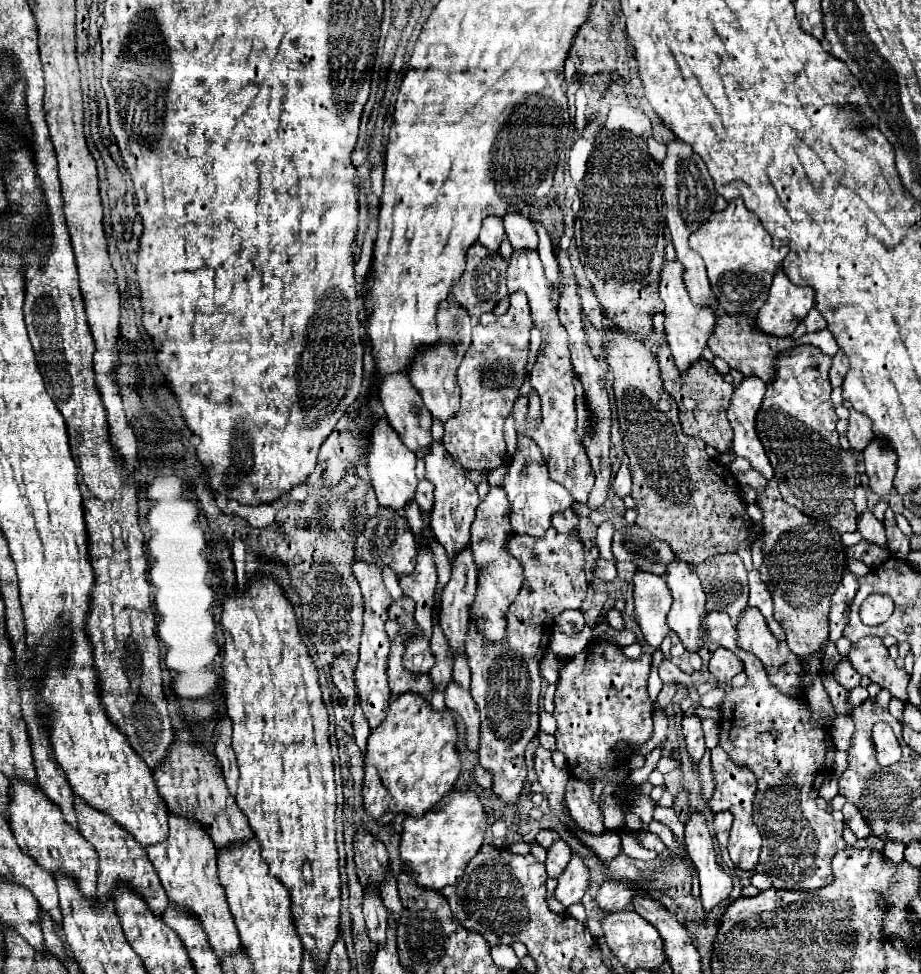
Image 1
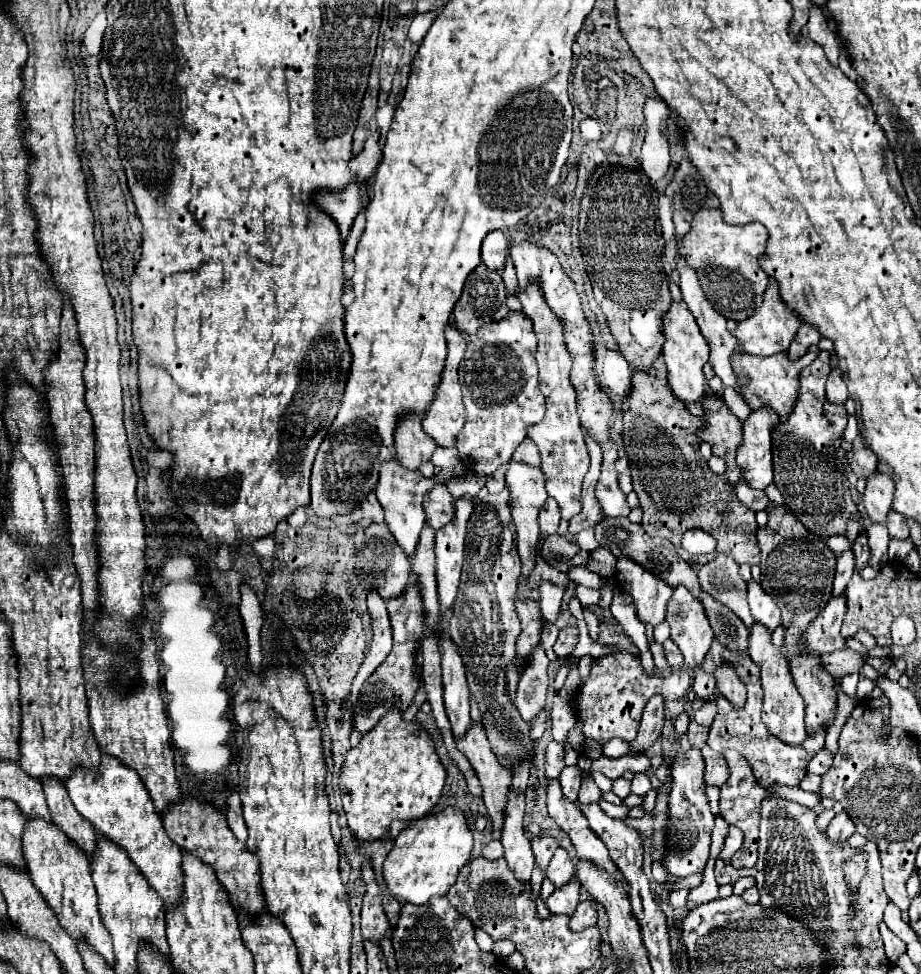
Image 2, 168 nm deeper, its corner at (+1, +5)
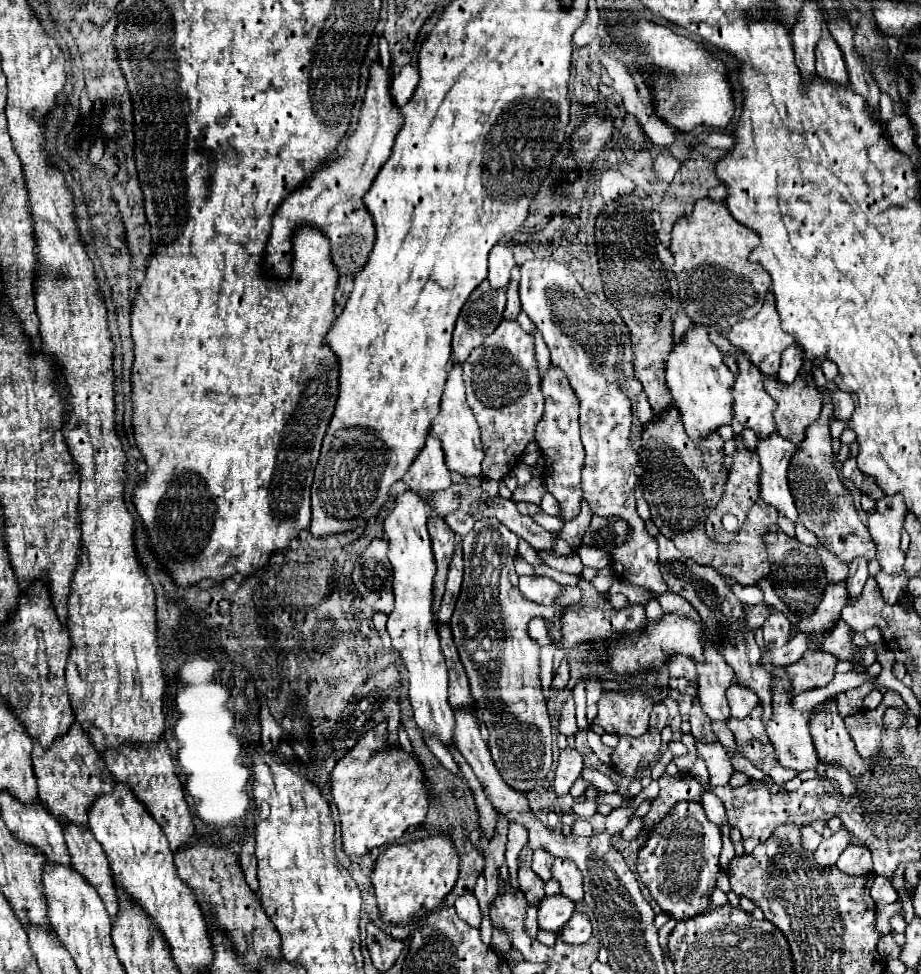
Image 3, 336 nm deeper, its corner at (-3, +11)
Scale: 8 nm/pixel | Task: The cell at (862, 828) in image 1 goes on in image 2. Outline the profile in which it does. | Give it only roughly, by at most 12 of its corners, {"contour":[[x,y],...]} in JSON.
{"contour":[[845,811],[833,817],[827,835],[845,841],[855,823]]}

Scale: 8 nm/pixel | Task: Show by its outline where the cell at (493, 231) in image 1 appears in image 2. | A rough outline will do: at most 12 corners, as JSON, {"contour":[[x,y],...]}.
{"contour":[[491,231],[481,247],[483,263],[501,271],[509,241],[503,231]]}

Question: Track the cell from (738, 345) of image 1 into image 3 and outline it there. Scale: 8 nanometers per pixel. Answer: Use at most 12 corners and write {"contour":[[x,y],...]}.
{"contour":[[807,377],[765,389],[779,405],[779,435],[799,445],[819,419],[821,401]]}

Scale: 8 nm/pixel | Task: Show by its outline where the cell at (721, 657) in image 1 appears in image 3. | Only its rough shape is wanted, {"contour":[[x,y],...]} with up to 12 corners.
{"contour":[[743,687],[727,691],[731,715],[745,719],[759,703]]}

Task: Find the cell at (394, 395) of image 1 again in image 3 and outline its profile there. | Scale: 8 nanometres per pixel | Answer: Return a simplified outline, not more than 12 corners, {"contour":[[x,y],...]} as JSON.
{"contour":[[427,437],[403,481],[415,493],[447,489],[441,445]]}

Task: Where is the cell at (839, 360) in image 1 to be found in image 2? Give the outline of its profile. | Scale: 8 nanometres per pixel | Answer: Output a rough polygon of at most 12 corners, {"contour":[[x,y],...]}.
{"contour":[[841,369],[827,377],[827,399],[845,403],[849,397]]}

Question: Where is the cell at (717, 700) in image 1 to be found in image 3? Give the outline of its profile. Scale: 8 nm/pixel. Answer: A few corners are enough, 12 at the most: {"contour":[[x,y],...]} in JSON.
{"contour":[[693,700],[689,715],[693,737],[701,743],[715,743],[711,719]]}

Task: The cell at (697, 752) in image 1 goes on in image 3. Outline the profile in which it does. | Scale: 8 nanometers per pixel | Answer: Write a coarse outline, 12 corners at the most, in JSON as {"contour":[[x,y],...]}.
{"contour":[[679,803],[637,875],[675,921],[709,911],[721,831]]}

